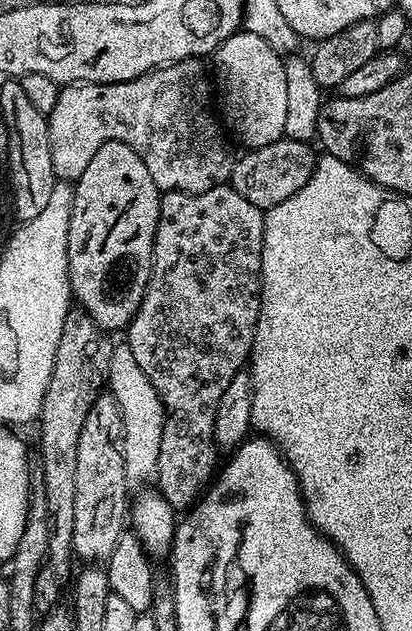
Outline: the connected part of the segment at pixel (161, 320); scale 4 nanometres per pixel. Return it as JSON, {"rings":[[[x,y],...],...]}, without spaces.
{"rings":[[[231,184],[215,185],[205,193],[183,193],[177,189],[167,190],[160,198],[160,214],[158,215],[158,227],[154,235],[154,251],[152,252],[152,270],[150,279],[146,283],[144,298],[142,299],[134,319],[126,327],[126,344],[130,351],[134,351],[134,359],[138,367],[146,371],[146,379],[154,383],[154,391],[164,404],[164,430],[162,431],[162,448],[158,450],[158,471],[155,484],[158,491],[170,503],[170,507],[177,511],[187,511],[200,500],[207,490],[214,474],[217,472],[216,455],[218,448],[212,435],[215,423],[215,411],[218,410],[218,401],[225,394],[234,375],[243,370],[249,364],[252,355],[252,343],[256,334],[256,324],[260,314],[260,272],[262,271],[262,235],[264,234],[265,210],[254,207],[247,199],[242,199],[238,191],[234,191]]]}

